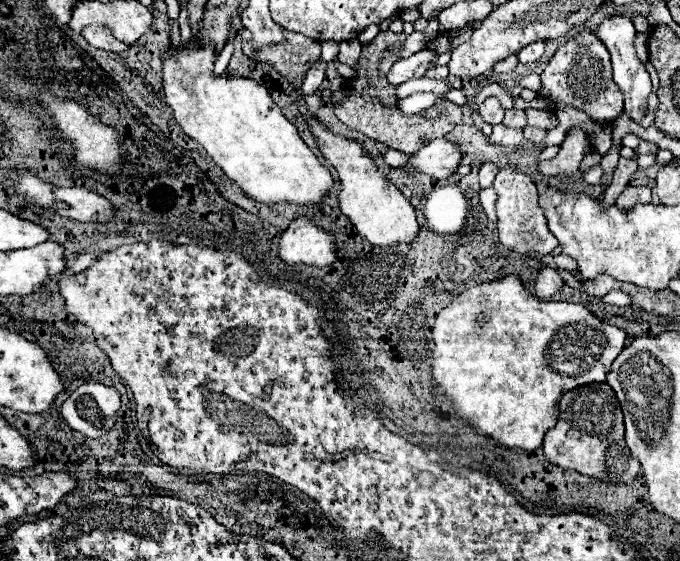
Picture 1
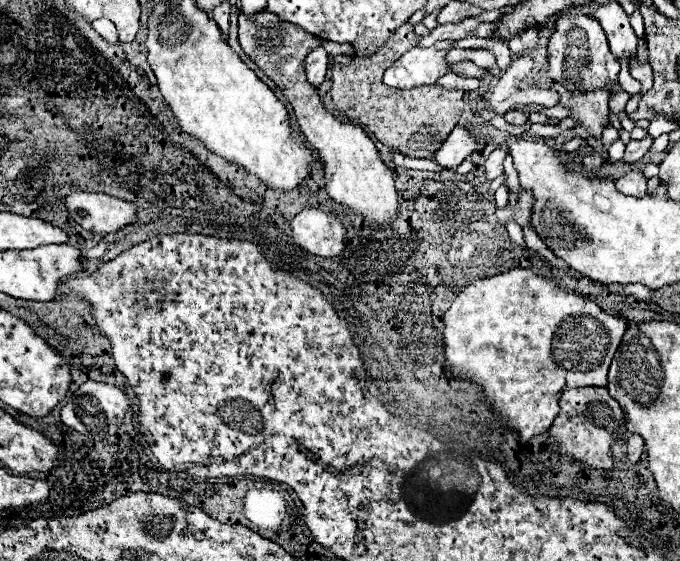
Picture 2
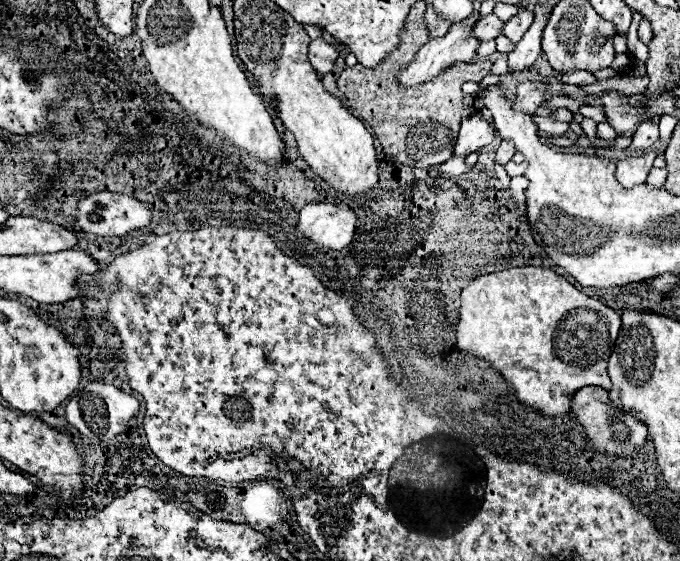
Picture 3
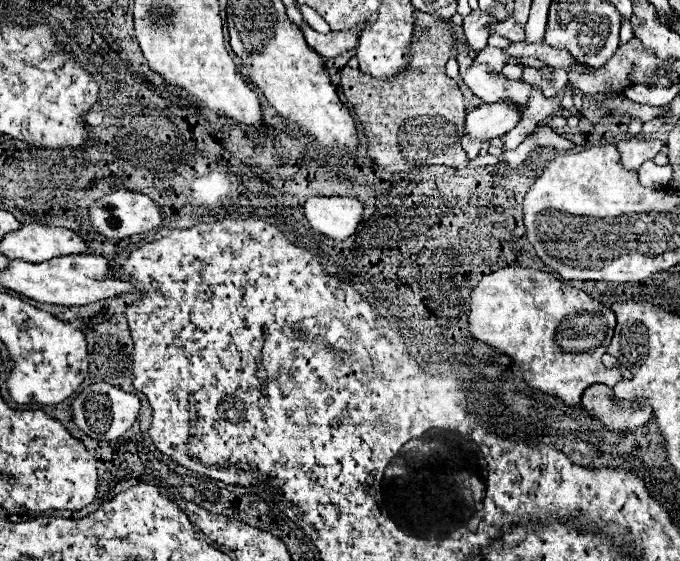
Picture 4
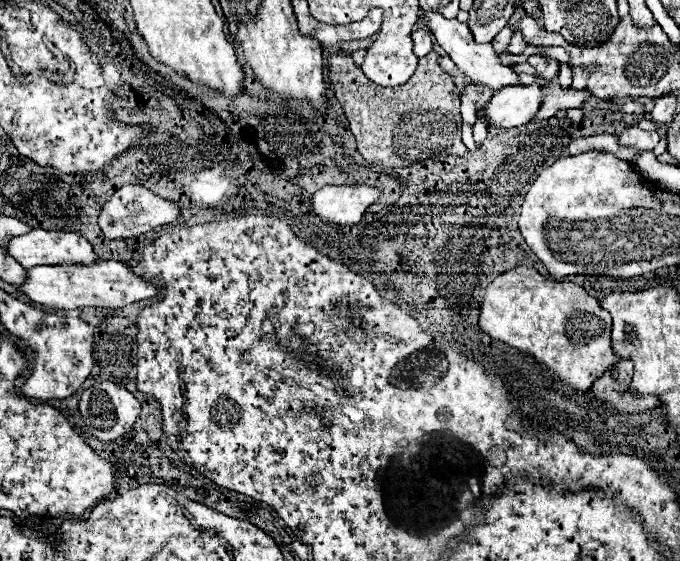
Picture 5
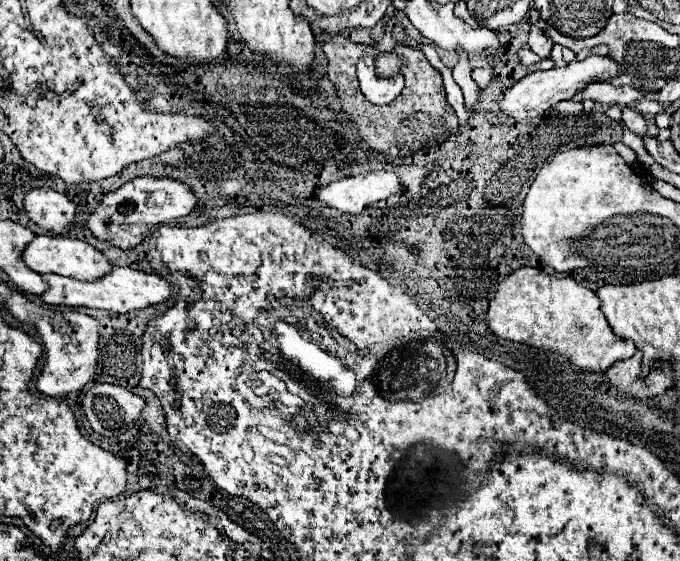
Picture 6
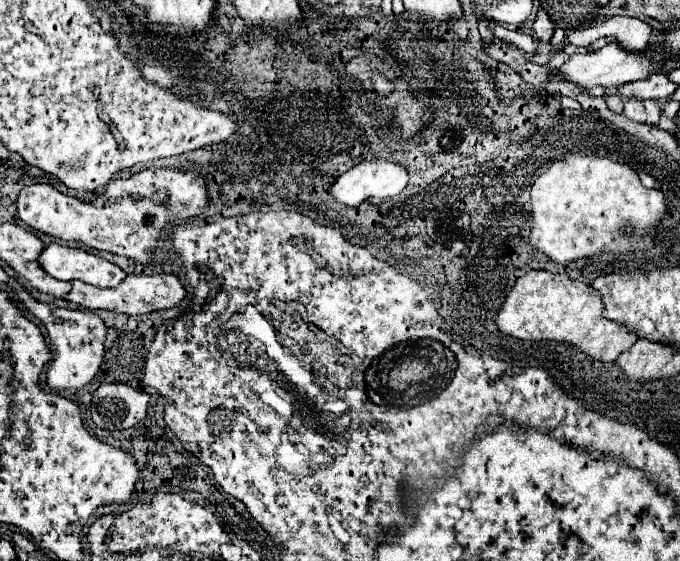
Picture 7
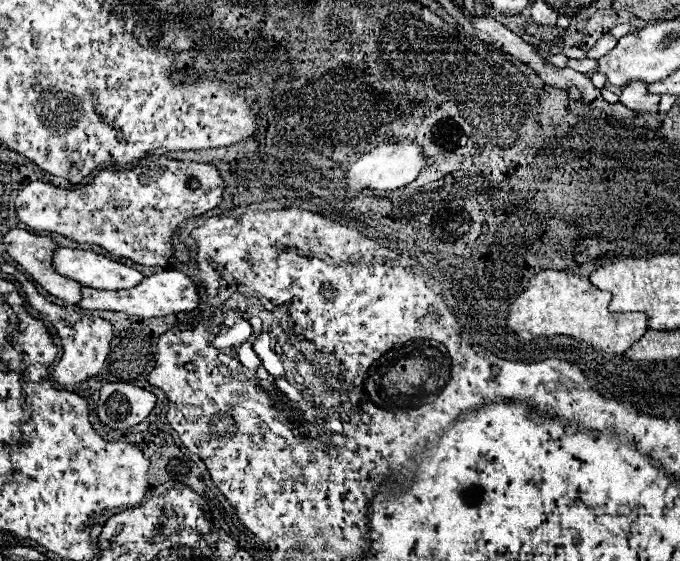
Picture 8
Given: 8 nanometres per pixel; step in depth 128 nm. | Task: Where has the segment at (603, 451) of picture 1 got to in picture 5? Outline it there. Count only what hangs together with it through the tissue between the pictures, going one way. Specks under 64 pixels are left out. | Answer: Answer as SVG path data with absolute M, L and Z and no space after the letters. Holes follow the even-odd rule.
M620 360L616 364L610 366L610 370L604 374L604 378L598 378L594 382L592 396L602 400L610 410L618 412L618 414L638 414L638 412L646 412L658 406L658 400L654 396L638 396L638 394L630 394L628 386L632 380L632 362L630 360ZM618 372L620 378L614 380L610 374Z

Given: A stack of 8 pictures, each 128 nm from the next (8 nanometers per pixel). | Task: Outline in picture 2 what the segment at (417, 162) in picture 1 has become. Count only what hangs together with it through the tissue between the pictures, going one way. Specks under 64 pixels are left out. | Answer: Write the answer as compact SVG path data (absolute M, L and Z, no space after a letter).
M456 126L450 136L442 142L440 150L436 150L436 154L432 156L432 160L446 168L446 170L452 170L456 166L460 166L464 162L464 158L468 158L476 148L476 140L474 136L464 130L462 126Z

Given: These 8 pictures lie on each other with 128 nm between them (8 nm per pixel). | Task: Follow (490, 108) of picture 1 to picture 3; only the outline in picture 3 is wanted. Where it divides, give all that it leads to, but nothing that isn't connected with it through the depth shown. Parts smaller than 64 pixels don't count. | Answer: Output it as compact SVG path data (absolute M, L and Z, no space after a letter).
M540 4L534 6L534 22L530 26L530 30L524 34L524 38L516 44L516 48L508 54L508 68L510 74L518 74L524 72L526 68L530 68L536 58L540 56L540 40L542 40L542 30L546 26L548 20L548 10Z

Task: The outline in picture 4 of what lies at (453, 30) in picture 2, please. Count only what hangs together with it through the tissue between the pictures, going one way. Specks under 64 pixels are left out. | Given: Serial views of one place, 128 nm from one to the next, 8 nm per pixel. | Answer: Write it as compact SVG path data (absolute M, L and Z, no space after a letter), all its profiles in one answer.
M512 18L496 20L496 22L488 24L488 34L496 34L496 36L504 36L514 42L522 42L524 40L524 26L516 24Z

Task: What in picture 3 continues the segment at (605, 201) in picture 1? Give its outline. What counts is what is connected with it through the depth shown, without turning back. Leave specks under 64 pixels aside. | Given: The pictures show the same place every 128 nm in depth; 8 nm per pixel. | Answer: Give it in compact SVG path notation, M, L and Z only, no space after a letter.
M642 122L638 126L638 130L634 132L634 136L632 136L632 144L628 146L628 150L632 150L632 152L644 152L656 140L658 140L658 126L650 124L650 122Z

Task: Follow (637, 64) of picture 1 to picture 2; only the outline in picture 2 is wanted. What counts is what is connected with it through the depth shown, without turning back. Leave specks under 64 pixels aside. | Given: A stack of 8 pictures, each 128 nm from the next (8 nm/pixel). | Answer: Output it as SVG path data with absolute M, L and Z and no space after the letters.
M610 2L610 4L602 4L594 18L600 22L600 26L606 32L608 44L612 54L622 60L624 54L626 56L626 64L630 66L630 62L636 58L636 48L638 48L638 38L634 34L634 30L630 28L628 22L628 14L622 10L622 6L618 2Z

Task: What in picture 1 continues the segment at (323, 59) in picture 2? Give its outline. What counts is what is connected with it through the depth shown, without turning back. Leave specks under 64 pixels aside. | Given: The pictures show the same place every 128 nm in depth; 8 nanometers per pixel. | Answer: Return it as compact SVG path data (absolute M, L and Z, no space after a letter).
M318 60L310 66L310 70L306 72L306 78L302 82L302 92L304 94L314 94L318 90L318 86L322 84L324 80L324 72L326 72L326 62Z

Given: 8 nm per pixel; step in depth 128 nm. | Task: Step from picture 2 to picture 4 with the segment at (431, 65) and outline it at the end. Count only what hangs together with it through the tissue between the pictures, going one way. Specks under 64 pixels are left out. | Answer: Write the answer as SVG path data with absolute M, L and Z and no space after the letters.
M474 10L472 14L468 14L462 22L462 38L466 42L466 46L474 52L480 52L486 48L488 44L488 32L486 32L486 26L490 22L496 22L496 18L488 16L486 12L480 12L480 10Z

